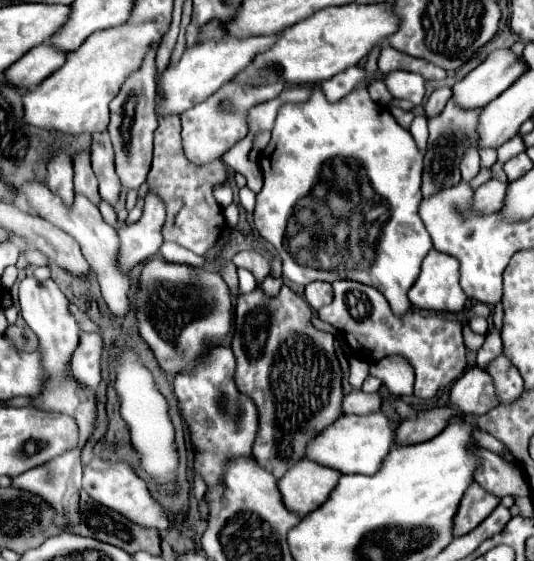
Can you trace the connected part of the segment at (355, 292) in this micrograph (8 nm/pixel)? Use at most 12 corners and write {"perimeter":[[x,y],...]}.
{"perimeter":[[358,281],[318,311],[364,361],[404,357],[432,399],[466,369],[462,325]]}

